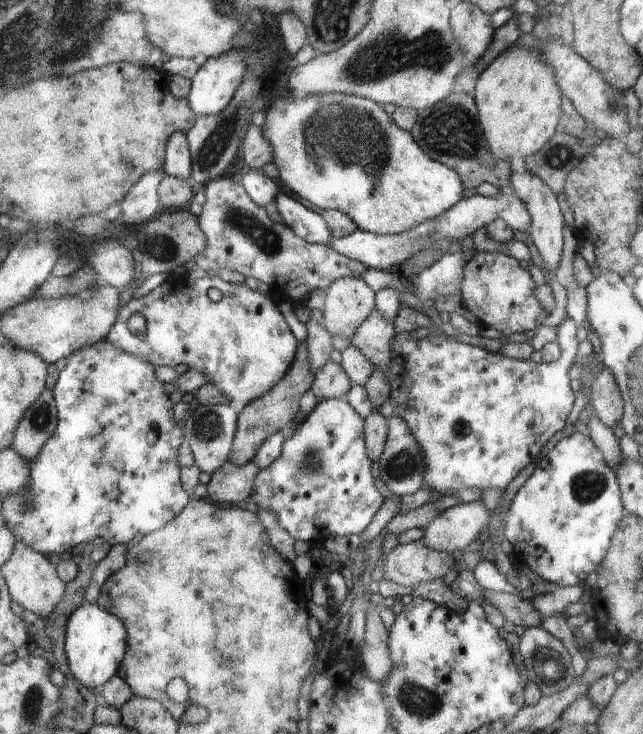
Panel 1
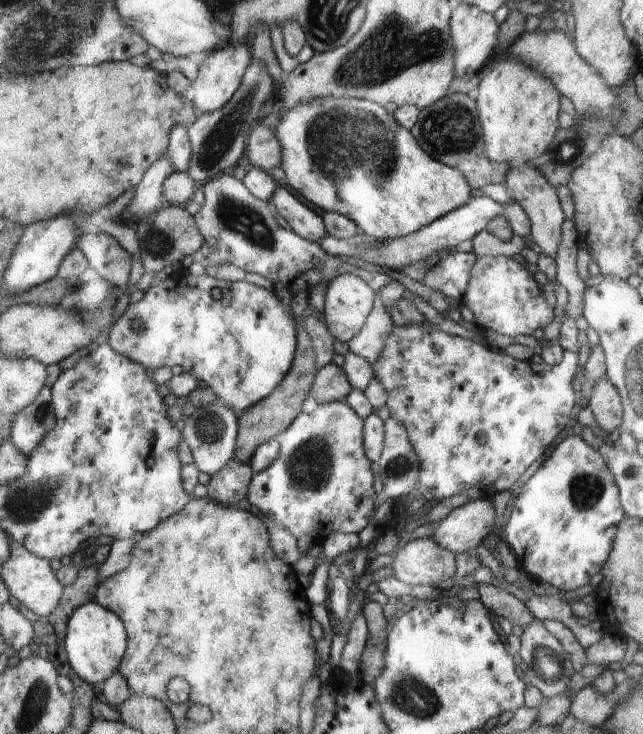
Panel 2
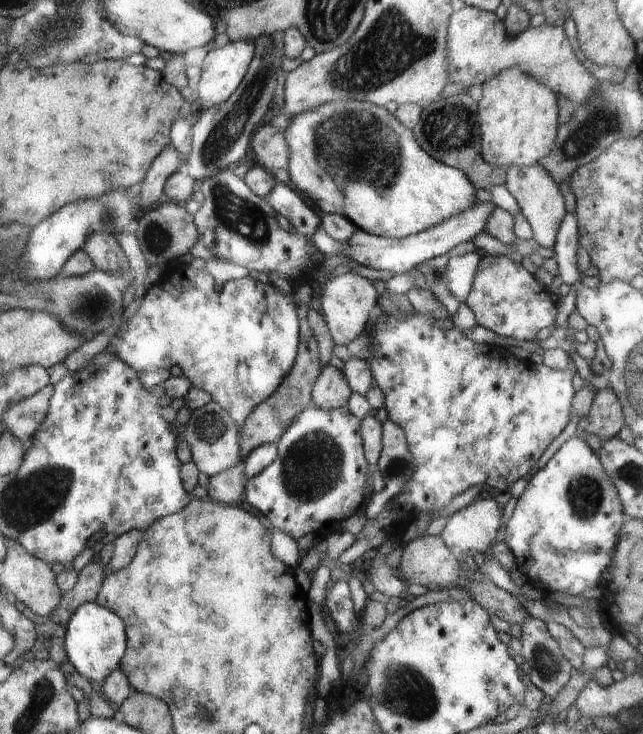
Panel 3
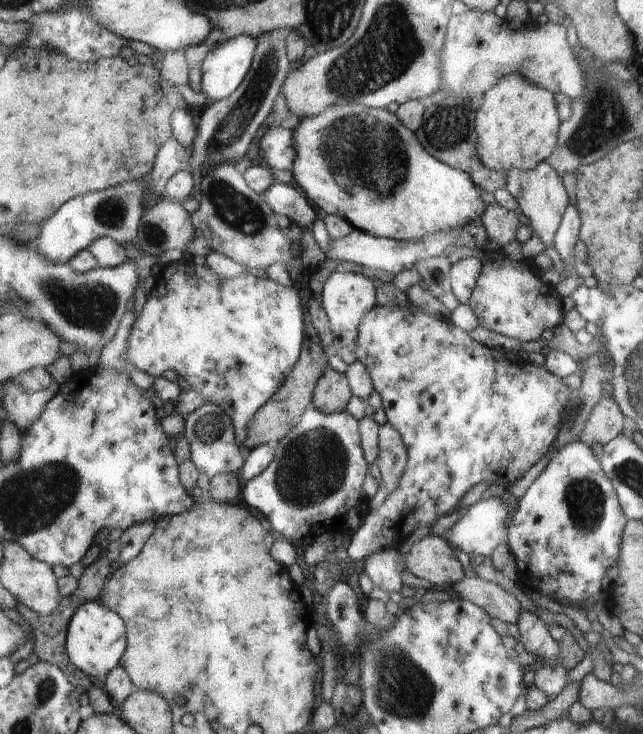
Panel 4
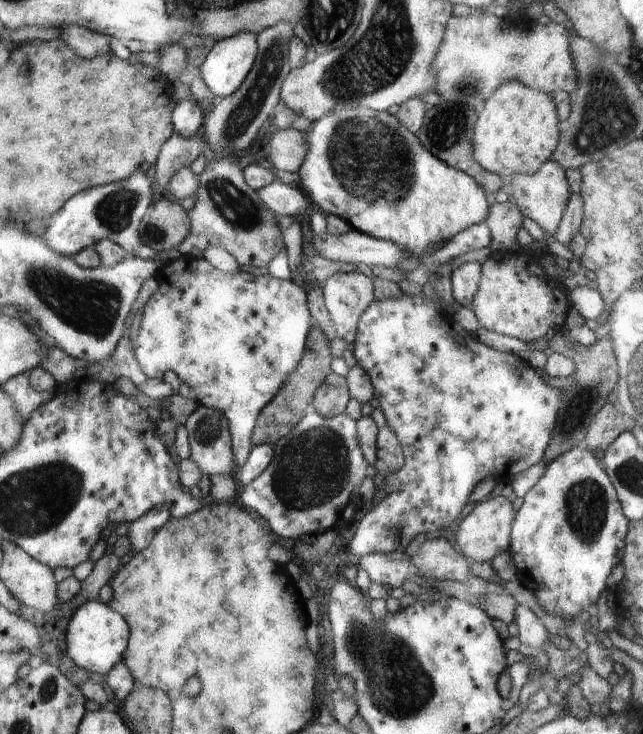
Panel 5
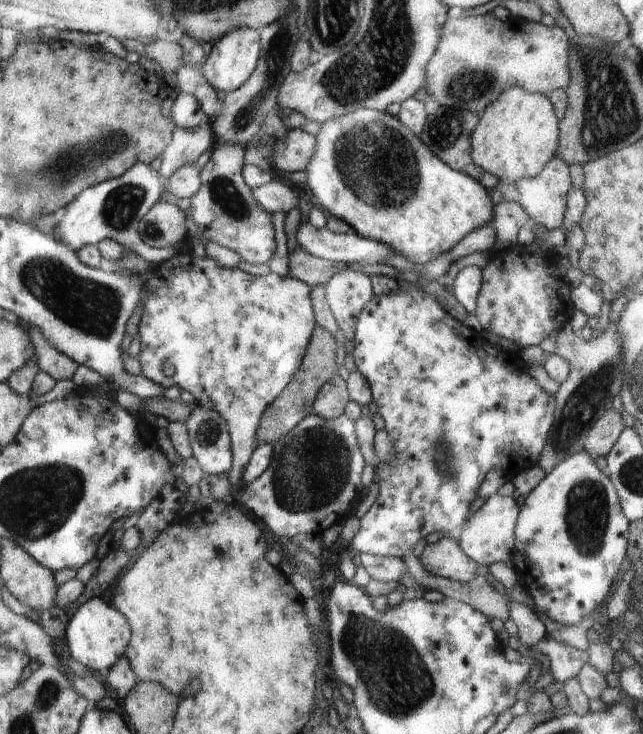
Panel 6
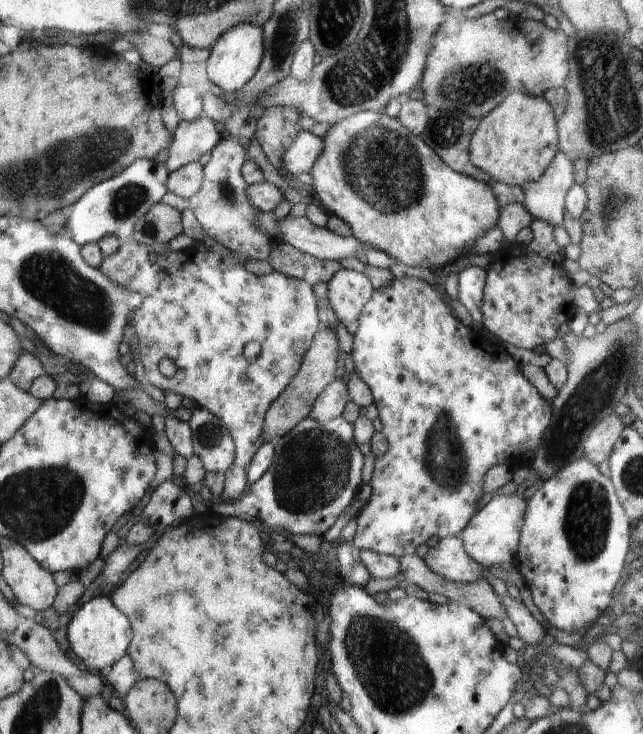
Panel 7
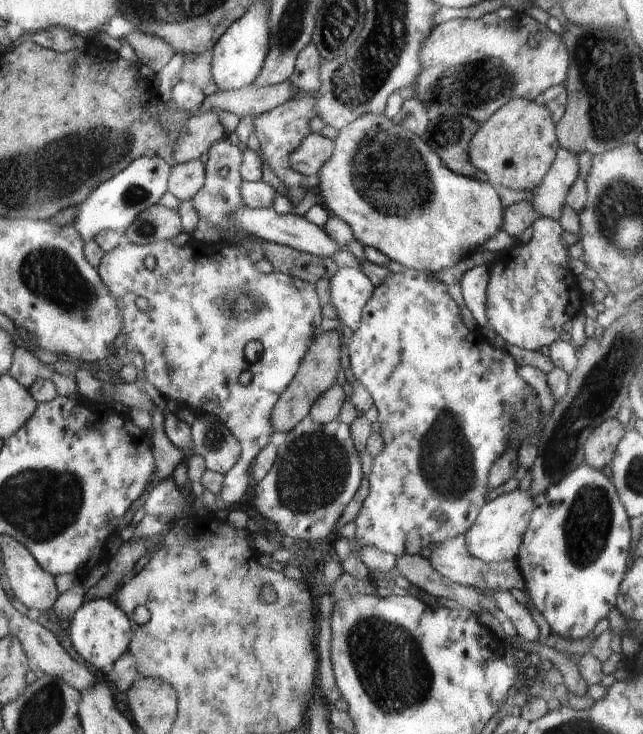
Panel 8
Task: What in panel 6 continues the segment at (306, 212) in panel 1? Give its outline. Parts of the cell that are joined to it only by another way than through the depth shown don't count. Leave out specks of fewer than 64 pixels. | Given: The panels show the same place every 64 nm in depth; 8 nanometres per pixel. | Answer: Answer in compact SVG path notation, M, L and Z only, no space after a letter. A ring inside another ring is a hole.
M266 182L266 184L252 189L252 194L255 194L256 202L259 202L260 206L263 206L264 212L268 212L268 214L274 214L274 212L288 213L296 207L306 208L289 184Z

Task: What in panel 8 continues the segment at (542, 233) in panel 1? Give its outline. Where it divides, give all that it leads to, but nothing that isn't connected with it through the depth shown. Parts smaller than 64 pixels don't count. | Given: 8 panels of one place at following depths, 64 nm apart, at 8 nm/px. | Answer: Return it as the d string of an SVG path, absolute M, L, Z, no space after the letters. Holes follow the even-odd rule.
M559 148L555 154L555 162L548 170L542 184L533 191L532 208L540 217L559 220L560 208L565 202L570 186L578 176L578 155L566 148Z

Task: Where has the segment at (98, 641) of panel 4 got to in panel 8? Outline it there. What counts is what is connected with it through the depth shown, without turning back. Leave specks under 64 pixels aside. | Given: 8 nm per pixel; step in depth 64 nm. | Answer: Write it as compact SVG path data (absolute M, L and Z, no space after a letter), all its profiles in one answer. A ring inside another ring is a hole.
M110 600L84 601L72 617L72 646L85 662L96 668L100 676L107 676L114 663L129 650L132 625L131 618Z

